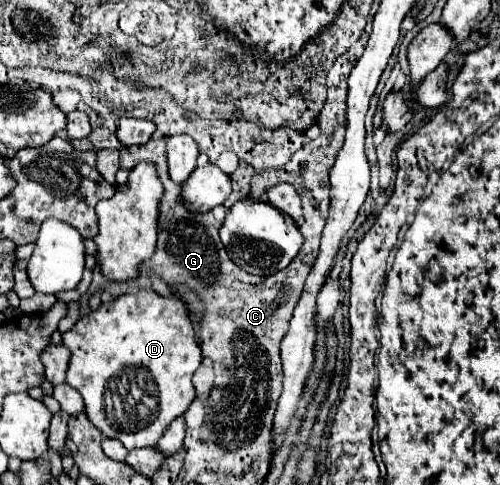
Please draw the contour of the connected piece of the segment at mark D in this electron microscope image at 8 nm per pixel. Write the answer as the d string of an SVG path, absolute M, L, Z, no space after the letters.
M153 290L123 294L109 304L101 304L95 312L81 316L79 322L63 334L63 344L71 350L67 384L83 396L89 422L101 430L103 436L119 440L127 450L157 444L161 432L165 432L195 398L191 378L203 356L187 316L187 306L177 296L163 298Z

